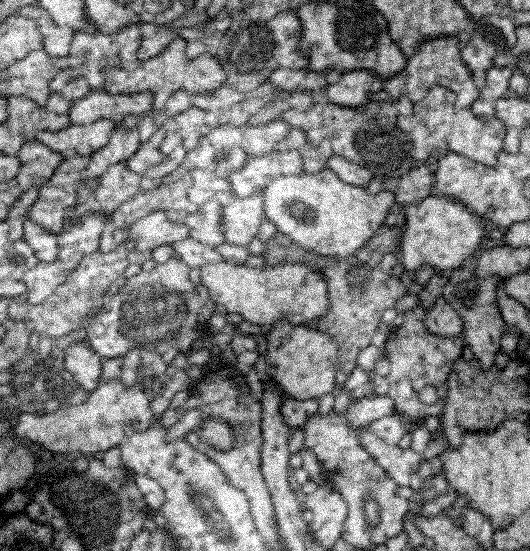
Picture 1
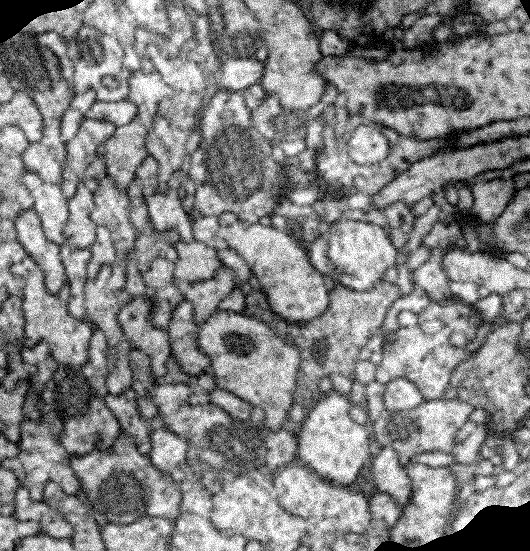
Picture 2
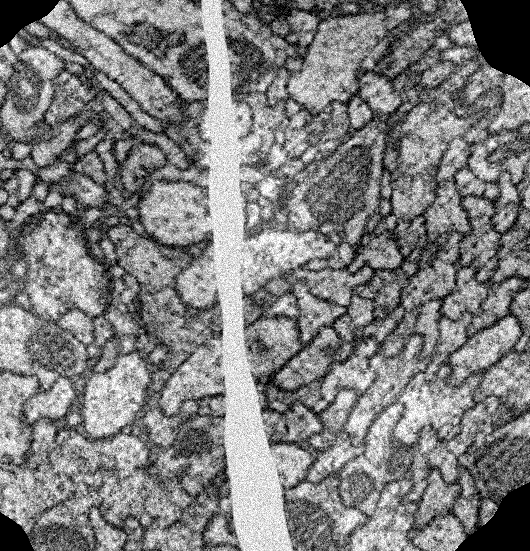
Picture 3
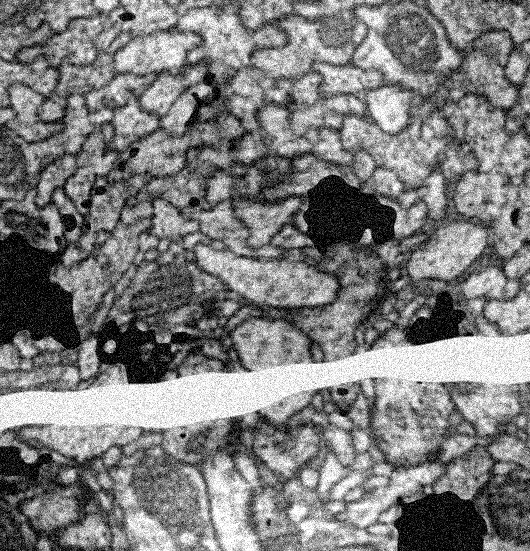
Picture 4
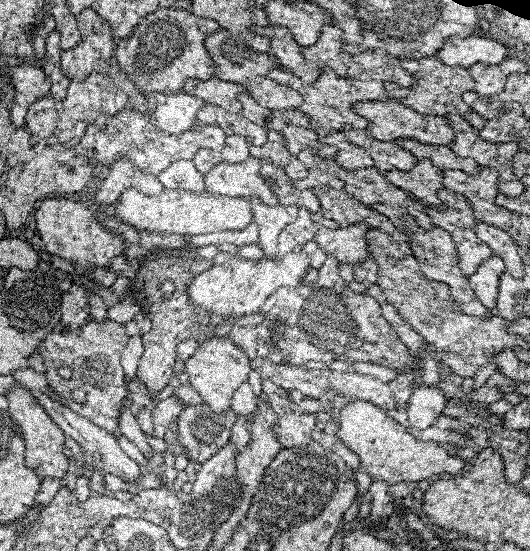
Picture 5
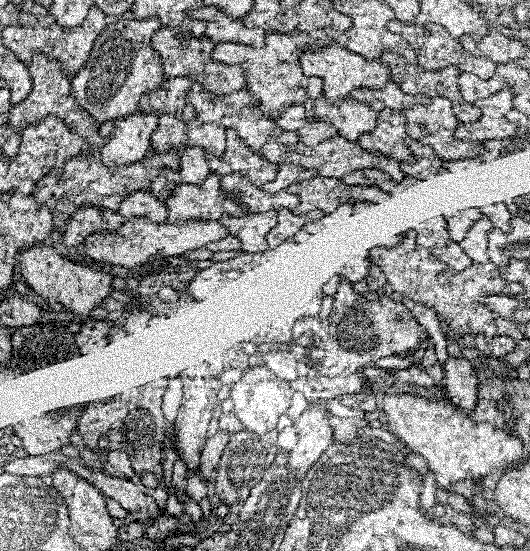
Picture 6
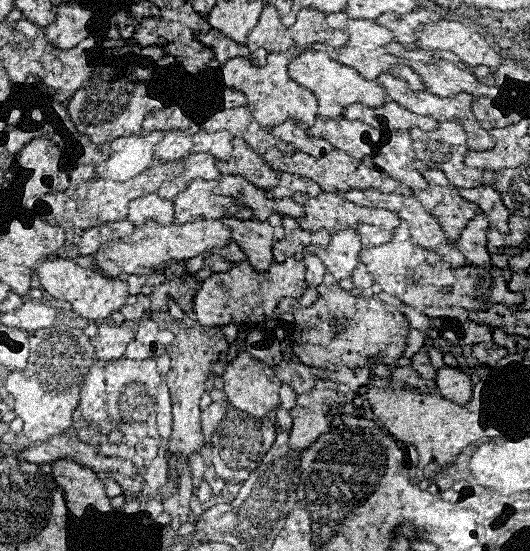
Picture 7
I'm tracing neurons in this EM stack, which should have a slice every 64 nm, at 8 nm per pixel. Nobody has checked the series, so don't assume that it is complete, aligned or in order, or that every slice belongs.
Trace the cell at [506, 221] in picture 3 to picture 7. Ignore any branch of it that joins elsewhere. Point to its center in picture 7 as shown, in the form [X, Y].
[487, 198]

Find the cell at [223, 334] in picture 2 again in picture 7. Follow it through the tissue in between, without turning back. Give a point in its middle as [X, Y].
[150, 247]

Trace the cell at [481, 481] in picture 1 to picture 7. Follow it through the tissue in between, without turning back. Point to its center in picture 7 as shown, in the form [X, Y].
[20, 514]

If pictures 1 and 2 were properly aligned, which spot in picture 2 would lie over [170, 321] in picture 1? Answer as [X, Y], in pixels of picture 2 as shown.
[247, 172]

